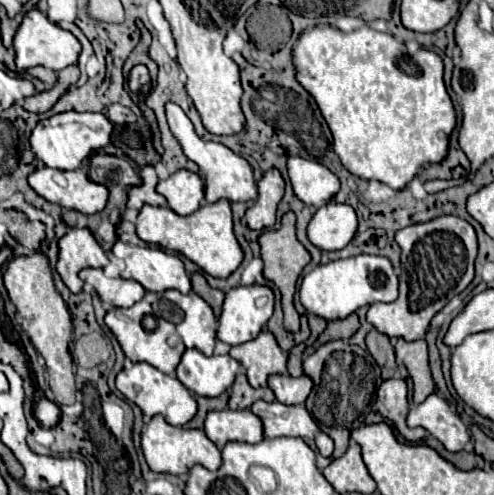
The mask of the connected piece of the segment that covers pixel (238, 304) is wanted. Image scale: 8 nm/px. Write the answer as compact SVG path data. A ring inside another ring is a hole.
M236 286L224 298L218 340L230 346L254 340L274 310L274 294L268 286Z

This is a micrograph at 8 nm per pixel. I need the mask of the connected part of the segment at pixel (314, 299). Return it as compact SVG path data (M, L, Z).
M358 254L352 258L320 264L310 274L306 274L300 284L302 306L310 314L316 314L328 322L342 320L362 306L370 306L374 302L394 302L396 298L398 298L398 276L394 272L392 262L384 256Z

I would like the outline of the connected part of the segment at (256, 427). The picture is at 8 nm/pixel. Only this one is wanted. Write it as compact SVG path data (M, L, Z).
M220 410L220 412L208 412L206 424L204 424L206 436L222 450L226 442L248 442L256 444L264 438L262 432L262 420L246 410Z

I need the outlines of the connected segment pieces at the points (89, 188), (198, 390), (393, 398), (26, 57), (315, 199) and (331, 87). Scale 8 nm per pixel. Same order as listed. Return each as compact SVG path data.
M44 166L28 176L28 184L44 200L82 214L100 212L108 200L106 186L92 182L82 170L54 172Z
M188 348L176 368L178 380L198 396L220 396L236 378L240 364L232 356L204 356L200 350Z
M392 378L380 384L376 394L376 408L378 412L388 418L402 438L408 442L420 442L426 434L424 428L408 428L406 414L408 414L408 400L406 400L406 382L402 378Z
M32 9L24 16L16 36L14 36L14 50L16 50L16 66L20 70L28 70L32 66L46 66L50 70L62 70L70 64L78 62L80 56L80 42L68 30L62 30L54 22L50 22L38 9Z
M300 156L288 158L288 176L294 194L308 206L320 208L328 204L340 190L340 180L326 166L304 160Z
M314 26L300 36L292 52L298 82L316 100L334 138L334 152L342 166L358 178L378 180L392 190L406 188L424 164L446 160L450 134L456 128L456 112L442 80L442 58L426 48L414 54L390 34L362 26L356 32L342 32L332 26Z

